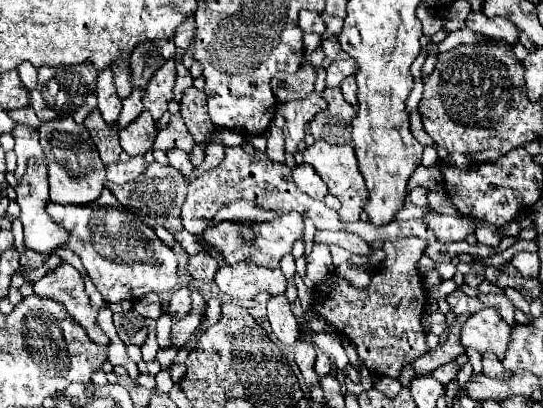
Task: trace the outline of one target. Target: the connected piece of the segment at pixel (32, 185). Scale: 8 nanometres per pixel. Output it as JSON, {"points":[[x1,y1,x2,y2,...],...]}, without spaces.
{"points":[[36,158,28,160,26,174,20,178,16,186,16,194,18,194,16,202,20,206,20,222,24,224,24,244,38,252,52,252,54,248,64,246,66,230,58,228,58,224,54,224,48,212,44,210,44,204,50,200,48,198,48,172,46,172,44,160,36,160]]}

